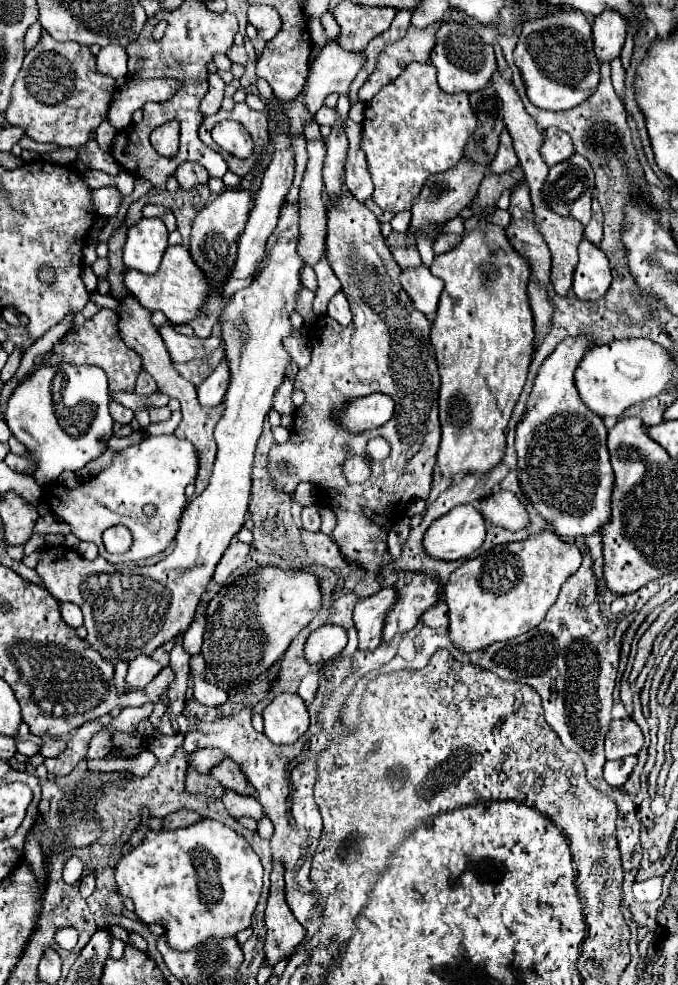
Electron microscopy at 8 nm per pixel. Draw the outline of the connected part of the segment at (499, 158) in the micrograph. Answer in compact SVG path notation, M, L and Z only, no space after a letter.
M503 130L501 140L499 140L497 156L491 162L491 172L501 174L501 172L507 172L507 170L511 170L515 166L517 166L517 154L513 150L513 140L511 140L511 134L507 130Z

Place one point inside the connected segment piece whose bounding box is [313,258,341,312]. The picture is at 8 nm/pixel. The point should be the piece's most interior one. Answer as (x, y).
(328, 284)

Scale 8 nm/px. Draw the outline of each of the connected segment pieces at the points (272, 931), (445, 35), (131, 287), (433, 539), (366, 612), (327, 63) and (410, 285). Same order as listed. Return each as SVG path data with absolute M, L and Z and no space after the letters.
M273 862L271 890L265 908L265 926L267 926L265 964L267 966L275 966L279 960L289 958L297 950L297 946L305 940L305 928L297 924L295 916L291 914L285 902L283 872L285 872L283 864Z
M445 22L437 32L437 44L431 52L431 62L437 68L437 82L439 88L447 94L457 92L477 92L483 90L491 78L491 74L497 70L493 46L485 44L481 36L467 24L457 22Z
M169 246L155 274L143 274L139 270L129 268L125 272L125 286L143 308L151 312L161 310L171 324L187 324L191 318L195 318L209 294L209 282L191 260L189 250L185 246Z
M463 504L463 506L455 506L447 516L441 516L429 526L429 530L423 536L423 548L427 556L449 562L449 560L459 560L459 558L469 558L483 544L483 540L485 540L483 516L471 504Z
M393 586L381 588L377 594L359 598L355 612L353 612L353 622L359 634L359 648L373 650L381 644L383 638L383 624L387 618L387 612L395 606L397 592Z
M337 42L327 44L323 52L311 62L307 82L301 90L307 110L315 114L323 106L323 100L333 92L347 94L349 84L363 68L363 62L363 54L345 52L337 46Z
M425 266L403 270L399 280L403 290L409 294L413 306L419 312L423 312L427 318L433 318L437 312L441 290L443 290L443 280L431 276L429 268Z

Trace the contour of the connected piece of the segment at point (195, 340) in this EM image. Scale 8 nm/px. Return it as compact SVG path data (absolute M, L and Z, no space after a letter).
M171 324L161 326L159 330L169 354L173 362L191 362L191 360L201 360L203 356L209 356L219 344L221 340L215 336L209 338L199 338L199 336L183 336L177 334Z

